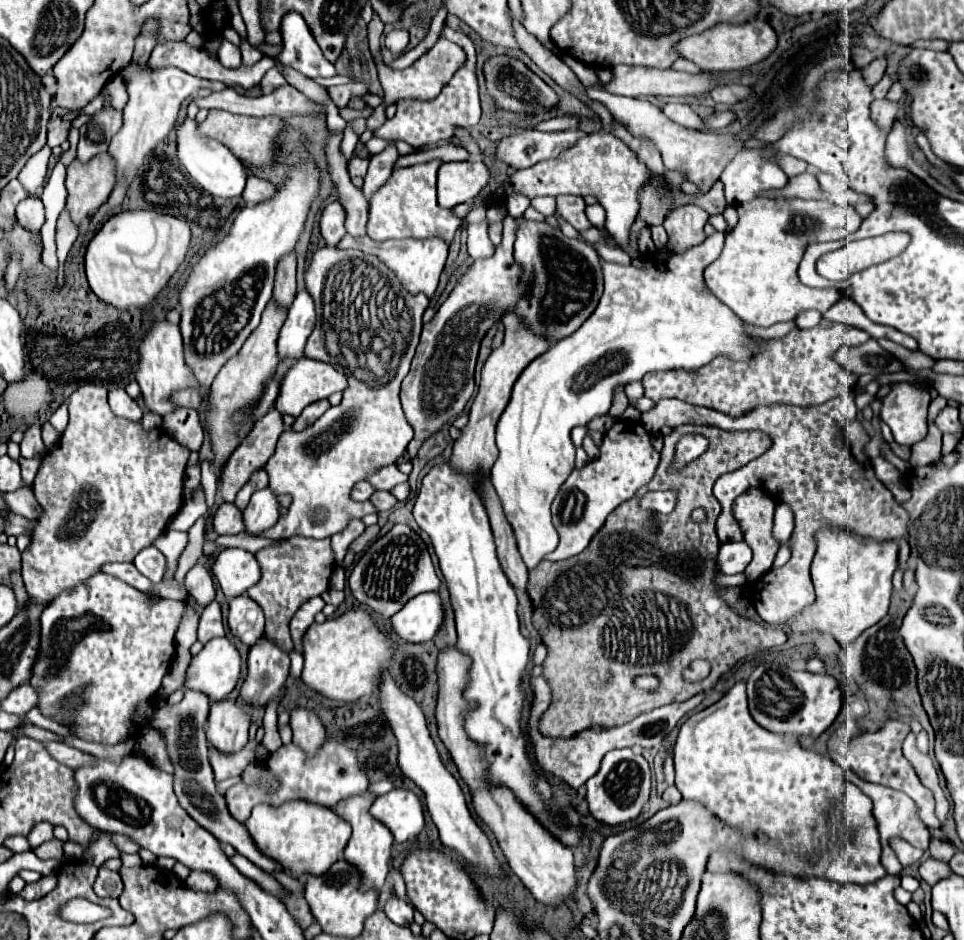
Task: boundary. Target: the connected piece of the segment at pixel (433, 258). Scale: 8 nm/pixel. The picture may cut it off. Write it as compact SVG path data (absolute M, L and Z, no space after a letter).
M346 234L342 238L342 244L338 244L338 248L356 248L356 250L362 250L366 254L376 256L380 262L386 264L388 270L392 270L396 274L400 284L410 294L414 294L414 296L416 294L426 294L428 298L432 298L436 288L438 288L438 280L440 280L440 274L444 270L446 256L448 256L448 246L442 244L442 240L386 240L386 242L374 242L368 236L354 238L354 236Z

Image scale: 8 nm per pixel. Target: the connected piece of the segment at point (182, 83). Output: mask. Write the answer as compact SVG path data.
M136 62L128 64L122 70L122 74L126 74L130 78L130 82L126 84L130 98L124 108L124 126L118 132L118 136L114 136L114 140L110 142L108 154L116 162L118 180L126 180L126 186L130 186L132 180L136 178L138 170L142 168L144 160L154 156L158 146L174 130L182 100L188 98L188 94L196 94L200 88L210 88L212 92L218 92L218 90L224 90L226 86L222 82L210 82L210 80L190 76L178 68L136 70Z

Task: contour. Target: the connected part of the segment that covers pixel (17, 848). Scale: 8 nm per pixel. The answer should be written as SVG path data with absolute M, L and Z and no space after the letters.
M12 836L10 840L6 840L6 844L4 844L6 848L10 848L12 852L22 852L22 850L30 850L30 844L28 844L28 840L22 836Z

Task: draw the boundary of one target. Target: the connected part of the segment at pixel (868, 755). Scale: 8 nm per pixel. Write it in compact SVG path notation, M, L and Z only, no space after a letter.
M889 719L885 725L874 733L864 733L852 738L850 748L848 748L848 760L850 760L850 768L868 782L874 784L882 784L894 790L900 790L904 794L908 794L918 808L918 818L928 826L928 828L940 828L940 822L934 814L934 796L932 792L922 786L922 782L918 780L914 768L910 766L910 762L904 758L902 754L902 742L910 732L910 724L901 719Z

